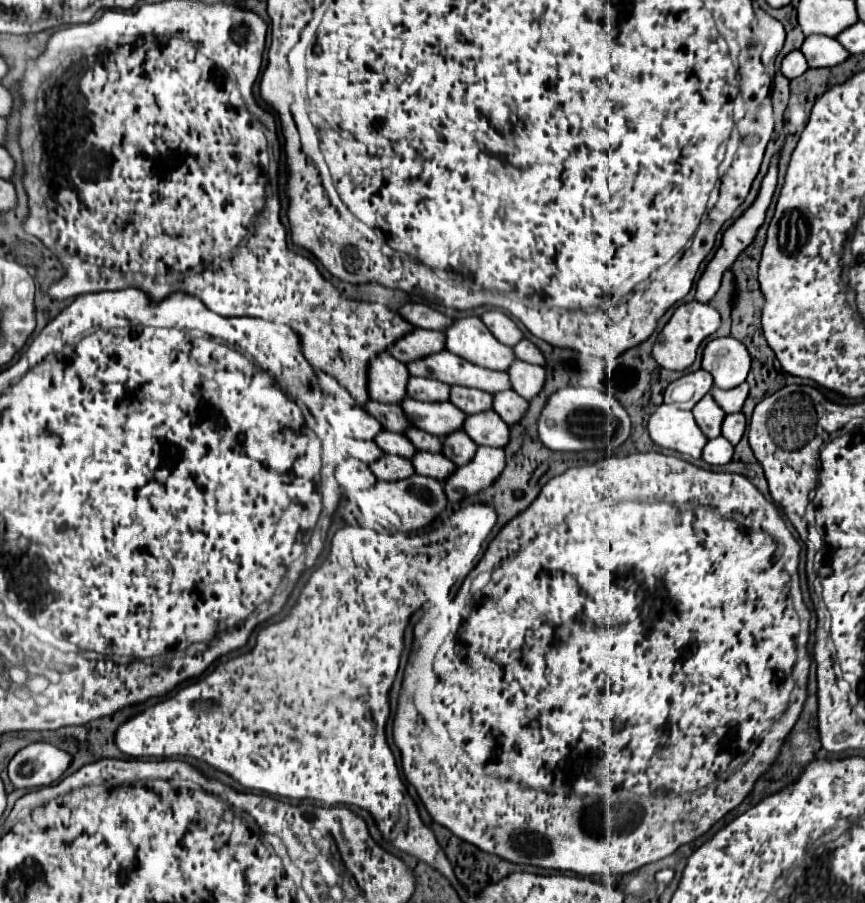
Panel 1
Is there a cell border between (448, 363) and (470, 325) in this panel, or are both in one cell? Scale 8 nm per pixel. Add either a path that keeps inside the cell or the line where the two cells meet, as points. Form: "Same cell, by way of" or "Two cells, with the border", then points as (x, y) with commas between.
Two cells, with the border (445, 349), (453, 354), (457, 354), (457, 356), (461, 356), (461, 358), (466, 358), (473, 364), (478, 364), (491, 370), (506, 371)

